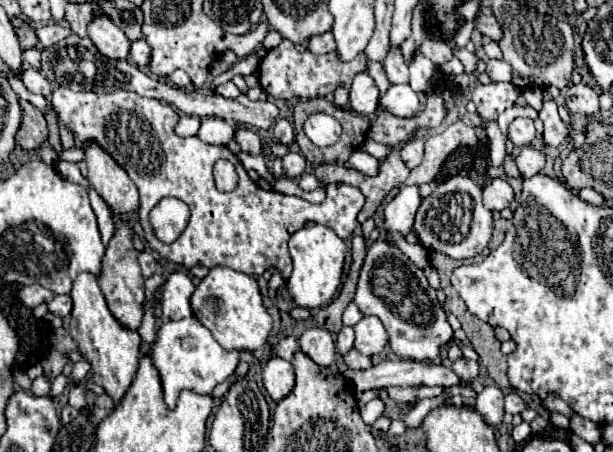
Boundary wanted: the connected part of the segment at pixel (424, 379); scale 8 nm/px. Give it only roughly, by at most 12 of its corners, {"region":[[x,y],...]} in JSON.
{"region":[[395,359],[343,371],[357,391],[459,385],[443,365]]}

